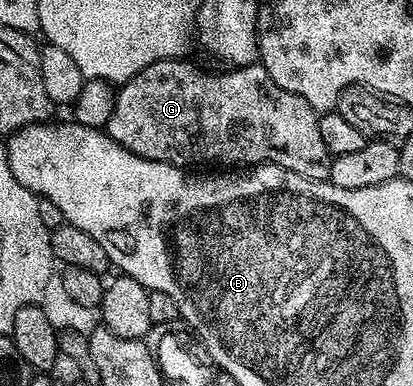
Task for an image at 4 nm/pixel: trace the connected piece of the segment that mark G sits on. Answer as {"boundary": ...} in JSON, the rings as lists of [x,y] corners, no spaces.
{"boundary":[[[164,59],[163,61],[155,61],[155,65],[147,65],[147,69],[135,73],[135,77],[131,77],[126,83],[120,84],[116,88],[116,92],[115,109],[111,109],[111,117],[103,129],[105,134],[110,135],[119,145],[123,145],[123,149],[127,149],[139,157],[151,161],[174,163],[177,167],[186,169],[192,168],[192,163],[218,163],[218,168],[221,169],[237,169],[242,165],[259,163],[274,163],[281,167],[285,164],[285,153],[283,153],[285,135],[291,135],[291,129],[313,129],[313,122],[319,118],[318,112],[314,111],[311,105],[307,105],[307,101],[303,101],[303,97],[299,97],[295,93],[287,93],[287,89],[279,89],[279,85],[275,85],[275,81],[271,81],[267,69],[260,65],[238,67],[225,74],[209,74],[200,71],[191,61]]]}

